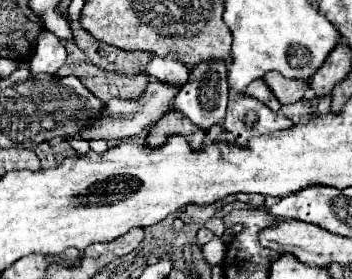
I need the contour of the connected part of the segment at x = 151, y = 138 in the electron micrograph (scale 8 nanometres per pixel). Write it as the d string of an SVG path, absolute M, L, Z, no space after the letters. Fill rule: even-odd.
M169 109L169 111L151 127L151 131L149 131L149 135L147 135L147 143L149 143L151 147L157 147L157 145L161 145L169 135L175 135L175 133L187 137L193 149L199 149L199 147L205 143L205 135L207 135L207 131L199 131L199 127L195 127L185 115L179 115L179 111Z

